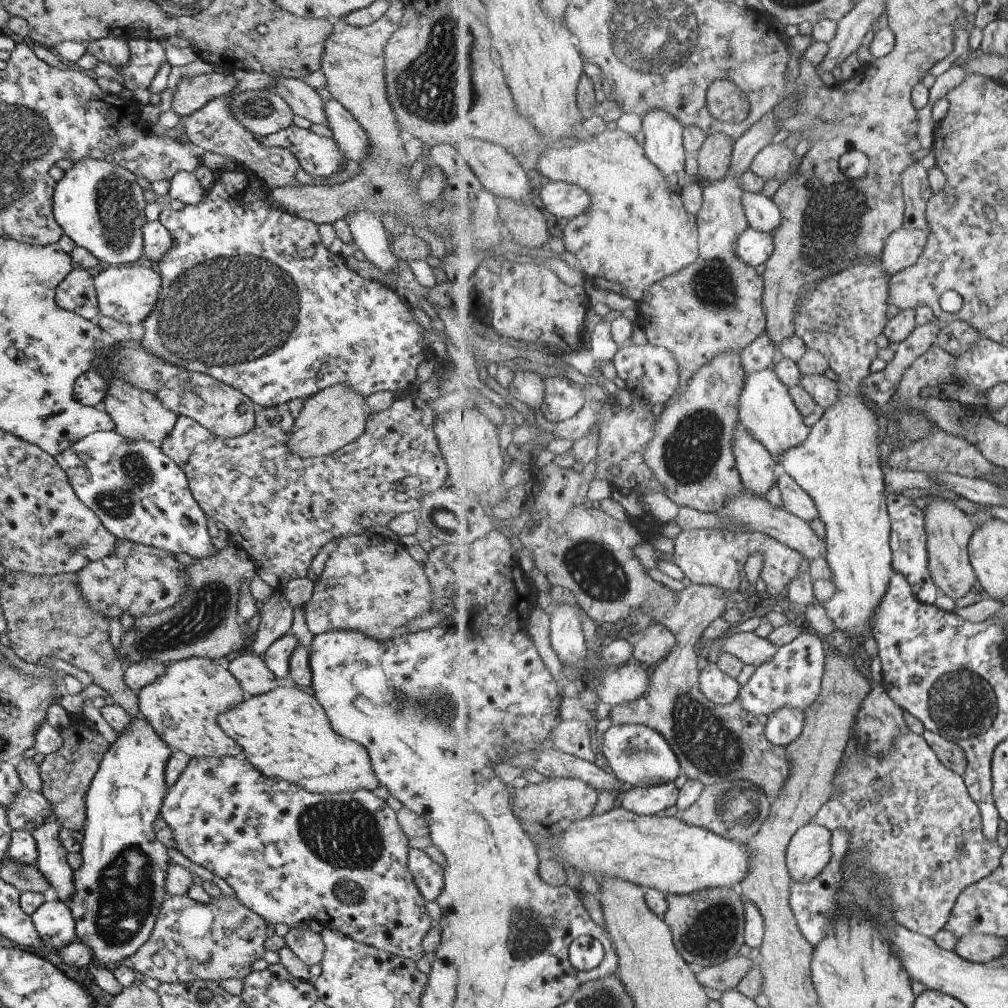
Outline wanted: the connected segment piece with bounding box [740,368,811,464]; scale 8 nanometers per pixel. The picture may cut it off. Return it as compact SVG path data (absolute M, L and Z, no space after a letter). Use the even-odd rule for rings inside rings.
M774 368L747 375L745 386L740 396L740 422L747 431L768 448L768 451L776 458L778 464L779 457L793 447L801 446L809 438L811 429L805 426L803 416L804 414L801 414L796 402L793 400L790 388L779 378Z

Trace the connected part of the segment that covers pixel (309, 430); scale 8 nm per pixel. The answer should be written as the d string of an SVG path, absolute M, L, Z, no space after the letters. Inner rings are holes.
M337 383L317 391L302 401L302 408L294 419L290 434L281 440L299 457L322 457L331 454L361 436L370 413L364 398L345 383Z

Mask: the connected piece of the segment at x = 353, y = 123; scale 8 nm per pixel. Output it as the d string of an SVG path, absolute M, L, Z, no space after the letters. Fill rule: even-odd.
M336 100L322 102L326 126L331 130L331 138L339 148L345 161L362 161L370 147L368 138L357 121Z

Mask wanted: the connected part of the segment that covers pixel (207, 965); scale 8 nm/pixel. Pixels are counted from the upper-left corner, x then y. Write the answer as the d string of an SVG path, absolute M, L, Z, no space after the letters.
M186 894L169 896L161 903L149 938L128 956L126 963L132 970L137 970L146 978L155 978L160 983L188 983L195 979L244 979L252 971L251 964L262 958L265 938L264 920L237 900L220 895L217 899L211 898L207 904L201 904L191 900Z

